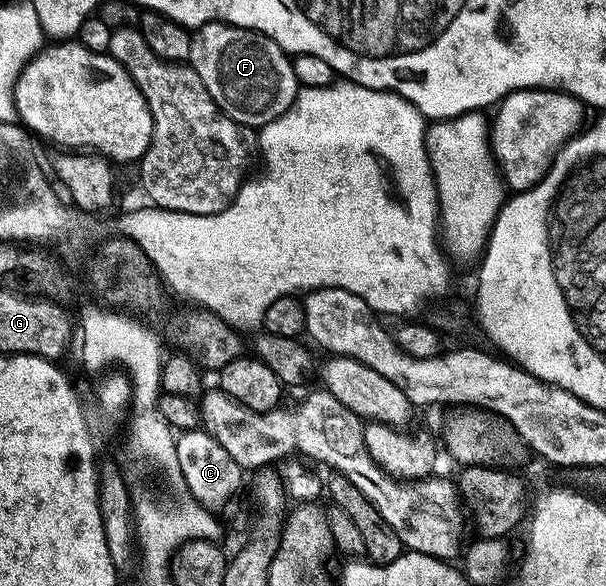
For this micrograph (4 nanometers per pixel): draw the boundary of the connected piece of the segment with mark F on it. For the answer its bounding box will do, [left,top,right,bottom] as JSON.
[188,22,300,128]

